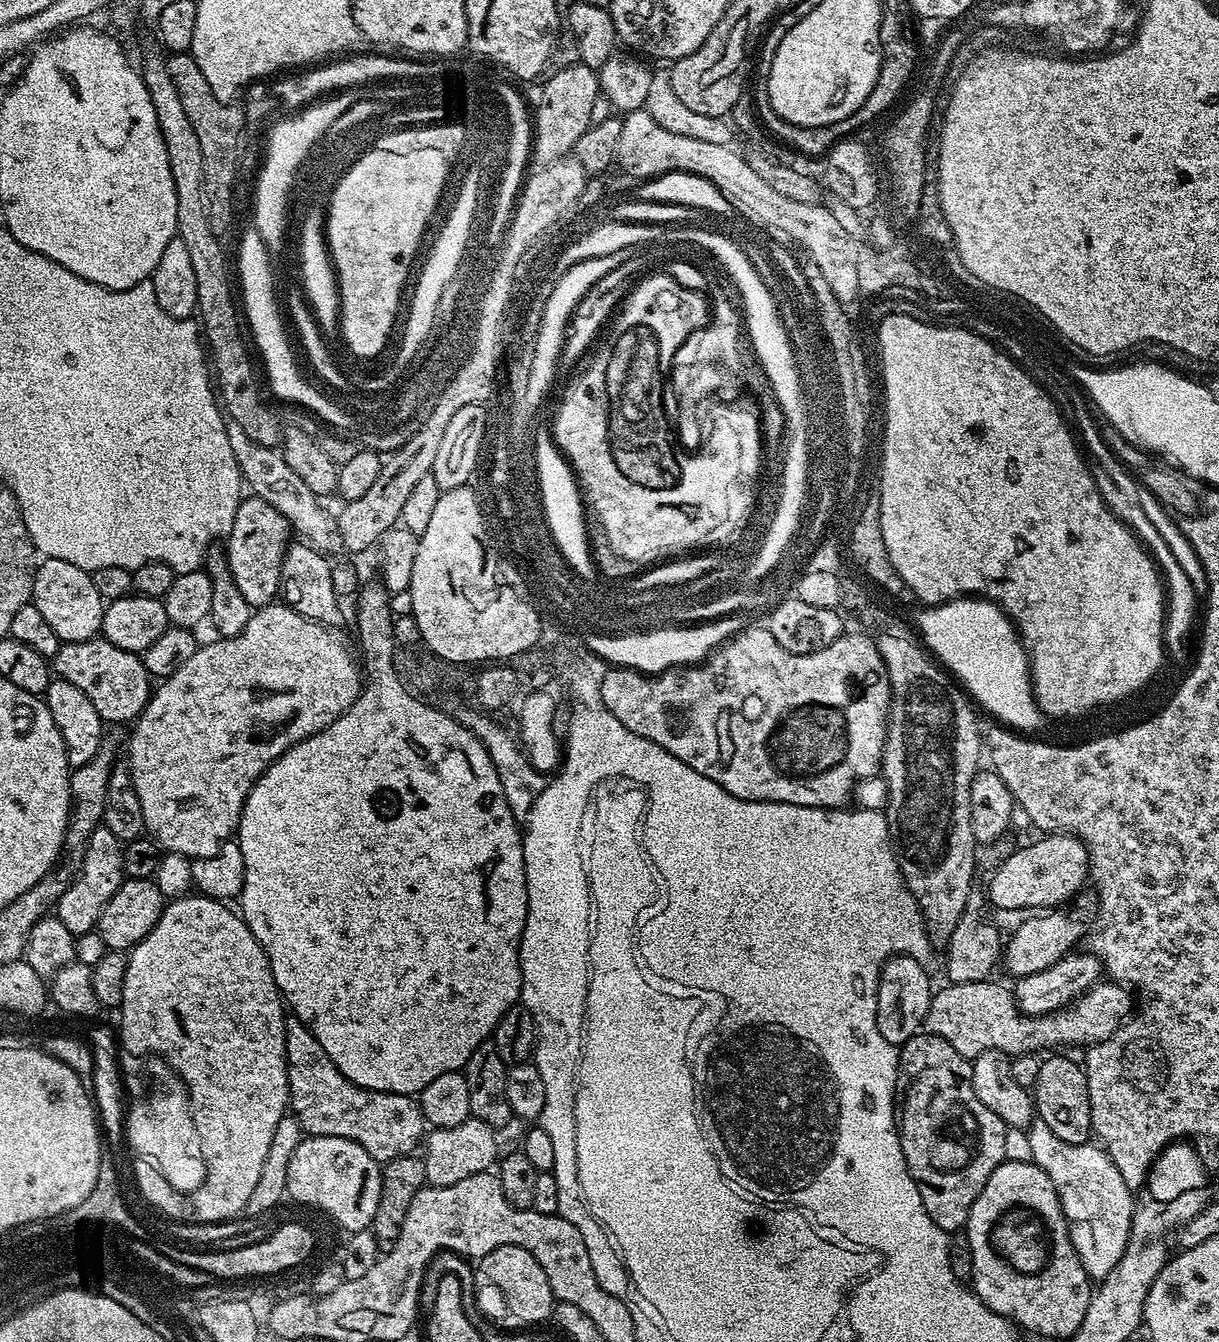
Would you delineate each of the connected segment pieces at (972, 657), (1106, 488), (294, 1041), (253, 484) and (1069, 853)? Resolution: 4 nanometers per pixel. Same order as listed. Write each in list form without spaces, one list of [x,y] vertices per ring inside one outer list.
[[[956,598],[925,607],[923,611],[920,616],[923,643],[930,649],[931,655],[963,685],[967,695],[977,705],[980,703],[989,712],[989,717],[1013,729],[1038,727],[1042,713],[1032,690],[1030,665],[1024,645],[1007,615],[983,598]]]
[[[1104,436],[1096,438],[1096,440],[1098,440],[1098,444],[1100,444],[1102,450],[1104,450],[1104,452],[1100,454],[1102,460],[1104,460],[1104,468],[1098,468],[1094,464],[1092,464],[1090,468],[1093,480],[1096,483],[1096,488],[1099,490],[1099,494],[1107,508],[1136,533],[1137,537],[1143,542],[1144,546],[1148,548],[1149,553],[1159,566],[1165,581],[1166,593],[1164,629],[1166,652],[1171,660],[1173,658],[1176,662],[1184,662],[1190,654],[1186,642],[1190,636],[1194,618],[1196,616],[1197,619],[1198,616],[1198,608],[1196,612],[1198,597],[1195,594],[1194,588],[1192,588],[1190,579],[1186,576],[1186,572],[1180,567],[1180,563],[1176,561],[1176,557],[1174,557],[1173,553],[1170,551],[1162,535],[1158,533],[1156,527],[1148,519],[1147,515],[1145,515],[1145,511],[1143,511],[1140,503],[1137,483],[1136,485],[1134,484],[1131,475],[1126,470],[1121,472],[1120,476],[1112,476],[1112,468],[1118,467],[1121,463]]]
[[[295,1018],[284,1021],[284,1049],[288,1059],[288,1098],[291,1115],[300,1120],[308,1136],[333,1136],[346,1138],[350,1142],[358,1142],[370,1158],[378,1162],[387,1162],[399,1156],[413,1155],[421,1147],[426,1136],[426,1121],[420,1112],[419,1103],[412,1096],[403,1096],[393,1092],[375,1092],[369,1088],[350,1082],[330,1062],[326,1050],[318,1046],[310,1029]]]
[[[225,419],[224,425],[226,426],[226,438],[230,438],[230,450],[234,450],[234,458],[240,467],[240,477],[246,485],[247,491],[260,500],[265,500],[270,506],[274,506],[288,519],[289,525],[295,531],[297,528],[304,535],[301,537],[318,551],[325,554],[340,552],[342,547],[339,530],[333,513],[328,513],[320,505],[323,504],[321,497],[315,496],[310,490],[310,486],[306,486],[306,482],[302,482],[302,478],[298,478],[298,474],[294,474],[294,470],[290,470],[290,466],[286,466],[283,451],[267,448],[254,442],[250,438],[250,434],[246,434],[246,430],[242,430],[242,426],[238,426],[238,422]]]
[[[1044,834],[1033,844],[1025,848],[1017,847],[1012,855],[995,865],[992,881],[986,887],[986,900],[993,909],[1005,908],[1008,912],[1016,912],[1019,908],[1028,910],[1052,910],[1057,906],[1064,906],[1068,899],[1083,886],[1084,880],[1089,879],[1088,851],[1078,836],[1071,834]]]

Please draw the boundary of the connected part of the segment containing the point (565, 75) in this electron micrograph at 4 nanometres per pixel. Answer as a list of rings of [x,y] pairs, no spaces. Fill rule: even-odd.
[[[577,63],[566,66],[562,70],[552,72],[549,80],[544,84],[544,93],[540,96],[540,105],[534,110],[534,147],[531,149],[531,159],[537,160],[537,165],[547,166],[556,164],[565,159],[575,149],[578,138],[586,134],[586,130],[594,123],[596,112],[596,99],[601,99],[600,78],[597,69]]]

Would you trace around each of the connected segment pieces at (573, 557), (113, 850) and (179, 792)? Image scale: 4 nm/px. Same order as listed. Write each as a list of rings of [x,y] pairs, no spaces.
[[[549,437],[541,440],[540,452],[536,454],[536,462],[536,477],[542,478],[542,481],[536,485],[546,512],[546,522],[549,524],[550,532],[552,536],[560,538],[555,542],[561,550],[567,566],[570,566],[570,568],[574,566],[580,574],[580,580],[590,584],[594,578],[588,578],[588,576],[592,576],[594,570],[588,564],[586,550],[584,550],[584,540],[582,540],[582,524],[586,520],[586,514],[583,514],[584,500],[575,473],[555,441]]]
[[[106,827],[96,828],[94,834],[90,834],[76,881],[68,887],[66,894],[62,894],[54,909],[54,916],[74,937],[91,932],[99,925],[102,910],[106,910],[106,902],[110,902],[110,898],[114,898],[116,891],[123,886],[126,879],[122,866],[123,853],[122,841]]]
[[[273,602],[267,604],[264,608],[258,608],[253,611],[249,618],[246,628],[242,630],[236,637],[226,637],[224,639],[216,638],[213,644],[201,643],[197,647],[194,658],[190,658],[190,662],[186,662],[178,669],[176,673],[184,678],[188,678],[188,684],[192,682],[192,686],[206,686],[206,690],[214,690],[214,706],[216,708],[216,720],[214,720],[214,738],[206,738],[206,760],[198,762],[200,764],[200,774],[182,774],[182,780],[176,780],[176,784],[166,784],[166,786],[158,786],[158,784],[144,784],[144,786],[133,786],[137,791],[139,805],[142,806],[142,818],[147,835],[160,845],[161,849],[168,852],[177,852],[189,858],[206,858],[218,854],[218,850],[227,840],[233,839],[234,833],[240,826],[240,815],[244,809],[246,798],[250,794],[250,790],[256,785],[256,780],[264,771],[275,762],[280,755],[286,750],[293,748],[298,742],[302,742],[306,738],[310,738],[314,734],[318,734],[322,730],[326,730],[326,726],[330,726],[330,722],[334,722],[346,710],[350,710],[350,706],[360,697],[362,691],[362,672],[352,661],[352,656],[348,653],[348,640],[344,636],[339,636],[339,631],[333,630],[329,625],[319,624],[313,620],[307,620],[302,614],[298,614],[294,609],[288,607],[283,602]]]

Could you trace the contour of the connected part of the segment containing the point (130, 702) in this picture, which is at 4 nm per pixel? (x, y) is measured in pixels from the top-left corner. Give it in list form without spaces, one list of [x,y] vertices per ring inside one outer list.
[[[103,638],[61,643],[58,654],[51,657],[50,667],[59,679],[78,686],[78,690],[90,698],[94,710],[98,710],[100,717],[112,726],[135,721],[154,691],[143,659],[137,653],[122,650]]]

